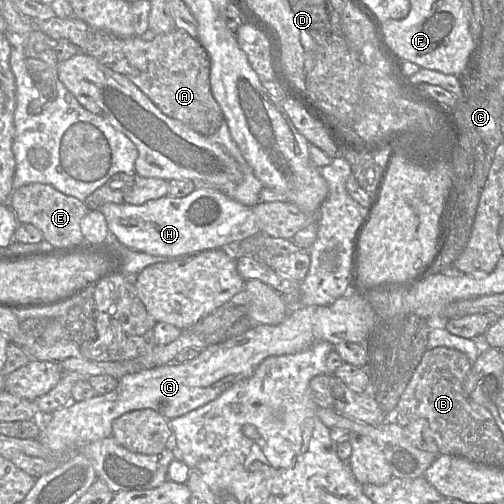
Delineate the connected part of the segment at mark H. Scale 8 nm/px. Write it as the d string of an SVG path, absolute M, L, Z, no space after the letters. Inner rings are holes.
M195 188L183 198L167 195L142 205L106 203L95 211L104 216L110 235L120 245L152 256L178 258L221 249L230 243L240 242L260 233L250 207L214 188Z

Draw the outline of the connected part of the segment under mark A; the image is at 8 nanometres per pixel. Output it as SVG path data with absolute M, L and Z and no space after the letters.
M56 16L45 20L32 20L34 30L41 31L55 41L66 39L76 45L79 52L95 58L99 63L124 75L133 82L165 115L176 119L204 136L210 136L219 128L224 119L223 112L210 88L210 59L197 38L186 31L175 29L156 36L151 41L141 37L120 38L111 33L97 30L85 21L72 17L61 19Z

